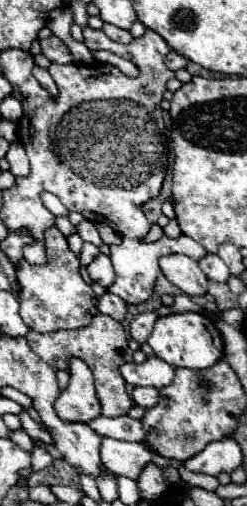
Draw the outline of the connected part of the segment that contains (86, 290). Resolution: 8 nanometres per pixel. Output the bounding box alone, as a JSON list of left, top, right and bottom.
[16,227,96,333]

